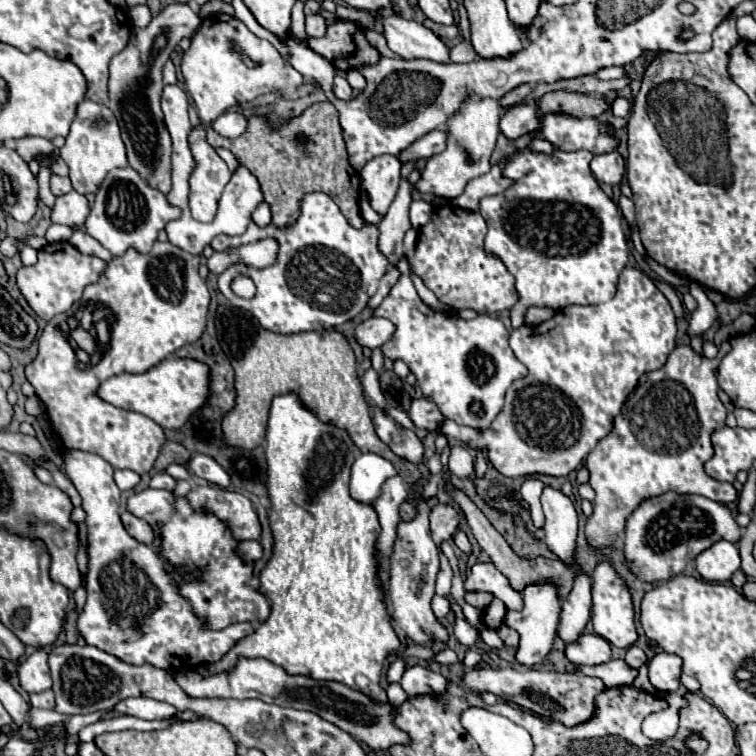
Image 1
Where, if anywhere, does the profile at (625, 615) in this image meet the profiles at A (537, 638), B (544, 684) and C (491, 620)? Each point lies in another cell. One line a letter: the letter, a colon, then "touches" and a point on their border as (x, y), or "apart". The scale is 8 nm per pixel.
A: apart
B: apart
C: apart

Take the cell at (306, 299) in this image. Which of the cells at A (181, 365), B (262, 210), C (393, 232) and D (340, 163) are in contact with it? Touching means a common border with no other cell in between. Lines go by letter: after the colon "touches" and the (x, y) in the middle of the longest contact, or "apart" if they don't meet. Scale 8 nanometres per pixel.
A: apart
B: touches (259, 225)
C: touches (380, 249)
D: touches (332, 201)

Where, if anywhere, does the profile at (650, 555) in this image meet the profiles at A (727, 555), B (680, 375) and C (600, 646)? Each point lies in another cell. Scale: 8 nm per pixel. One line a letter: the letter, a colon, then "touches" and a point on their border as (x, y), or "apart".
A: touches (715, 543)
B: touches (678, 493)
C: apart

